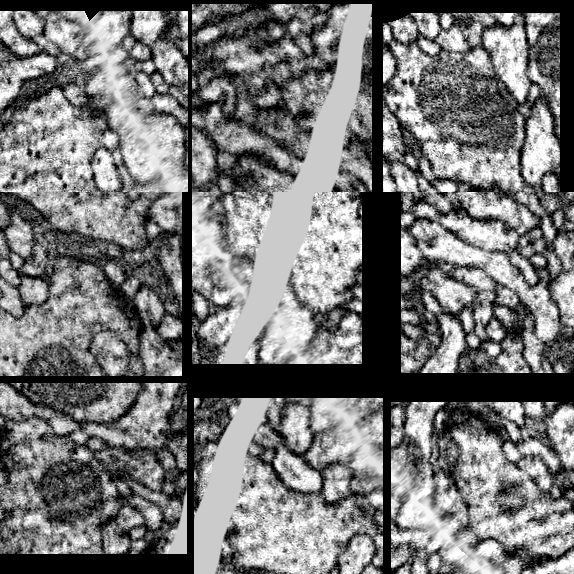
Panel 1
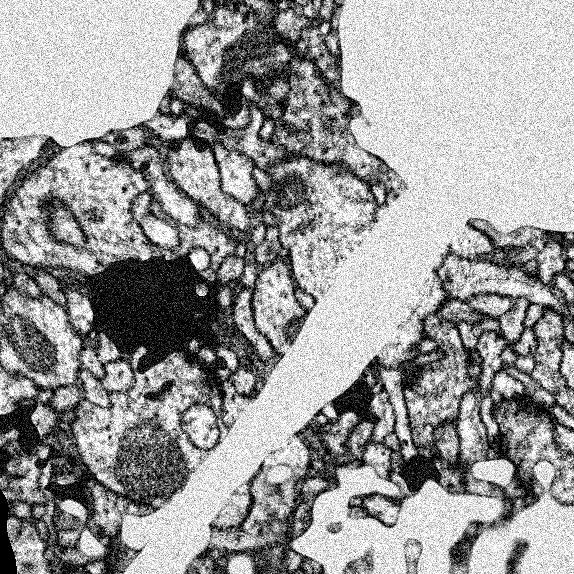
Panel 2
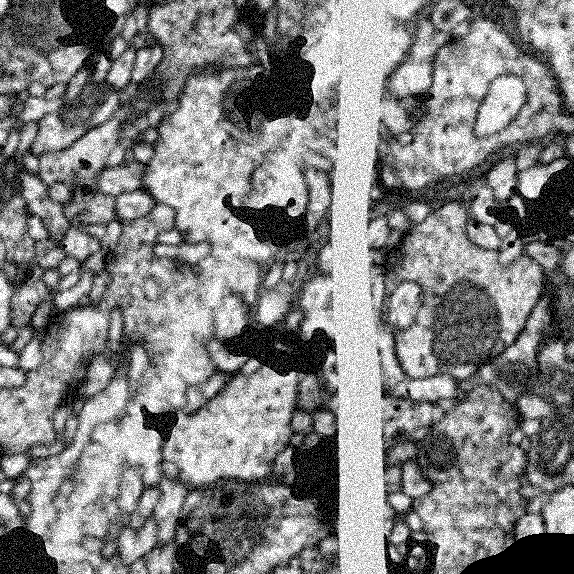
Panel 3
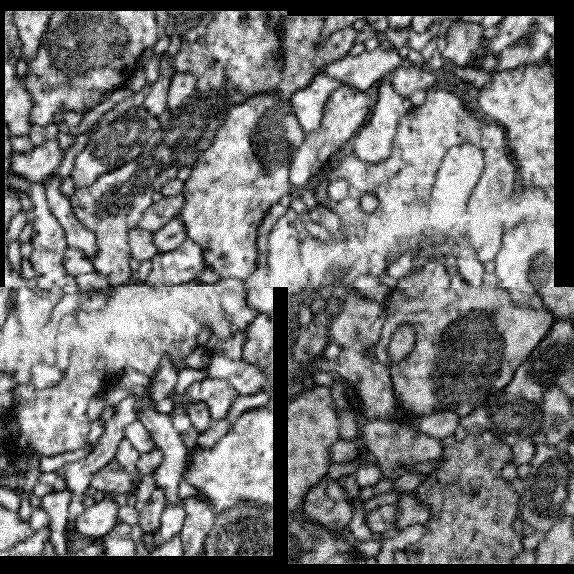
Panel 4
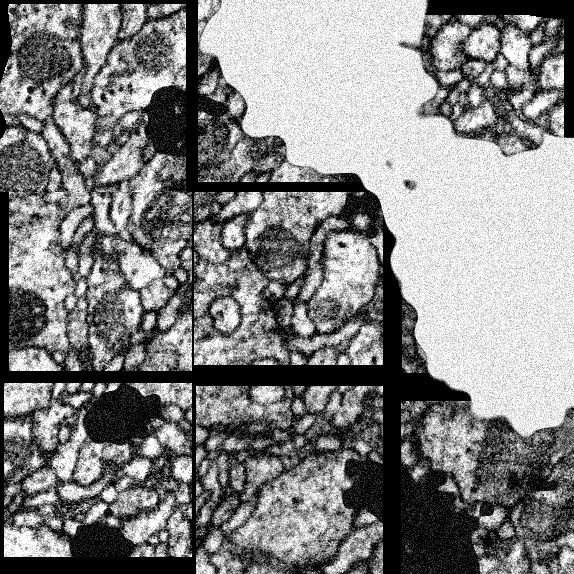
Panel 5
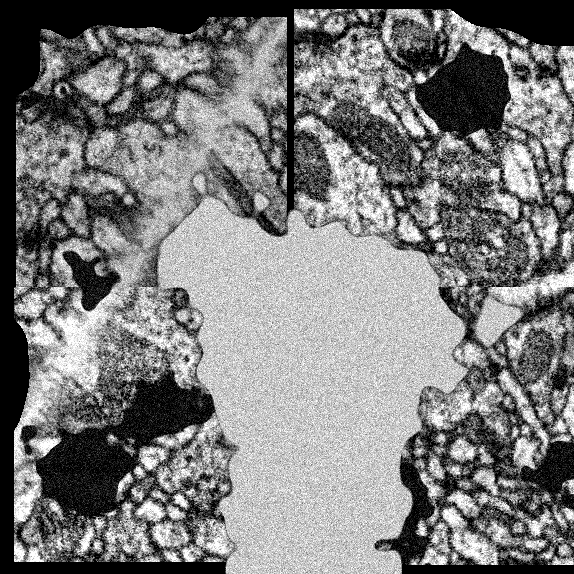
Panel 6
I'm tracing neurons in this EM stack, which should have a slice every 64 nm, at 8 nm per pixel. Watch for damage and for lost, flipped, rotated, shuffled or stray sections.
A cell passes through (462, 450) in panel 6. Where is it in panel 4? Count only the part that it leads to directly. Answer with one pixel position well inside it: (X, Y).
(168, 474)

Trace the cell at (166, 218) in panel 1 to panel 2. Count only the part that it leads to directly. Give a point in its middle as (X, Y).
(231, 269)

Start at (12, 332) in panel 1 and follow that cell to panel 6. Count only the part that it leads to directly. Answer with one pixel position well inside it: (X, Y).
(154, 380)

